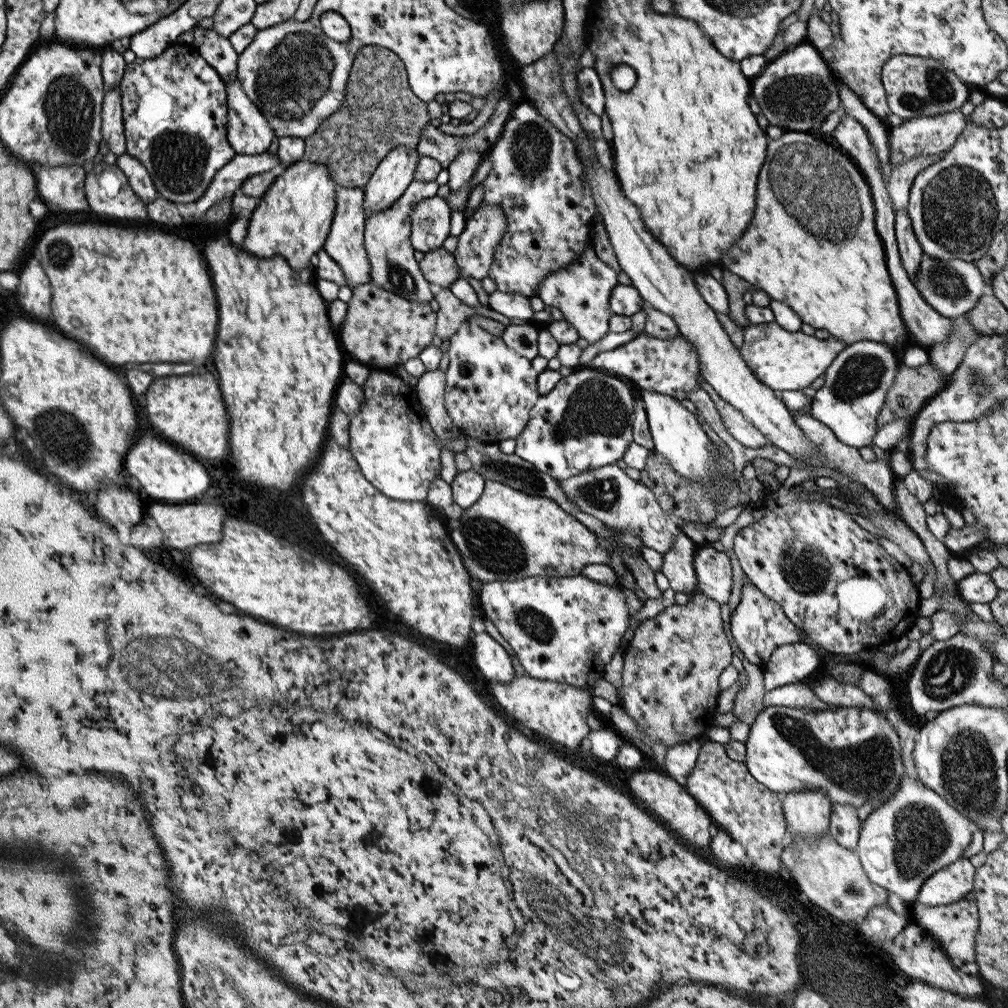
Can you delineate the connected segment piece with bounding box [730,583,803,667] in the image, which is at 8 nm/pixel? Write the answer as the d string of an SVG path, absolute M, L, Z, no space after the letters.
M746 583L746 586L743 586L740 604L734 608L734 614L730 616L730 628L734 642L738 644L744 659L763 667L770 662L770 656L774 650L785 644L801 642L803 634L795 625L792 625L775 601L765 596L752 584Z

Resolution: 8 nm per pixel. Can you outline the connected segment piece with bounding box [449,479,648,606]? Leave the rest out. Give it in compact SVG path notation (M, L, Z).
M485 479L485 485L483 486L480 498L478 498L478 500L474 502L470 508L465 509L459 521L461 522L460 528L450 529L449 536L452 537L454 544L461 552L461 558L470 560L469 570L470 573L472 573L472 576L482 583L503 580L515 581L531 576L573 577L582 574L584 566L588 566L589 564L605 564L612 568L612 570L616 573L616 576L620 578L621 587L632 590L632 592L640 598L640 602L642 602L643 606L648 599L645 592L638 587L635 578L632 576L632 573L627 569L625 564L621 563L618 559L613 559L613 556L600 544L597 536L591 530L588 530L584 524L582 524L579 520L576 520L576 518L574 518L568 511L565 511L555 500L552 500L551 498L532 496L522 492L521 490L514 490L511 486L502 484L501 482Z

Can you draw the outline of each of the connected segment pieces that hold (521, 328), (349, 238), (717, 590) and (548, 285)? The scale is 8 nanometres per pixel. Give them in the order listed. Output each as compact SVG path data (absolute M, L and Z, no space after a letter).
M534 323L506 325L501 339L514 353L532 360L539 355L537 347L538 331L539 326Z
M339 187L336 193L336 208L323 250L342 269L345 284L353 289L372 282L371 264L364 247L364 223L366 209L363 207L363 187Z
M710 545L698 547L693 558L698 591L718 604L728 604L733 588L732 567L726 552L720 552Z
M584 248L572 262L548 273L537 288L537 296L545 304L563 312L564 318L574 326L580 337L589 344L598 342L609 331L609 320L613 314L610 297L617 285L617 273L599 258L592 248Z

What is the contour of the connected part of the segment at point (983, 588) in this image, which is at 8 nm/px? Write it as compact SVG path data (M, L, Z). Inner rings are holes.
M972 573L957 581L956 589L960 597L968 603L989 604L998 596L998 587L988 573Z

